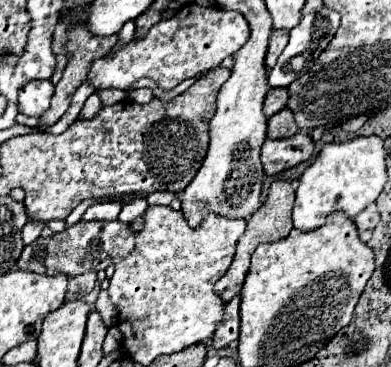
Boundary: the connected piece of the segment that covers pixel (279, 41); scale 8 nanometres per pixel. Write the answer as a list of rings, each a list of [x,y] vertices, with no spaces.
[[[273,30],[271,32],[271,38],[269,38],[269,50],[267,50],[267,58],[265,58],[265,64],[267,64],[267,70],[271,70],[277,62],[277,56],[283,52],[285,44],[287,44],[287,38],[289,38],[289,32],[277,32]]]

